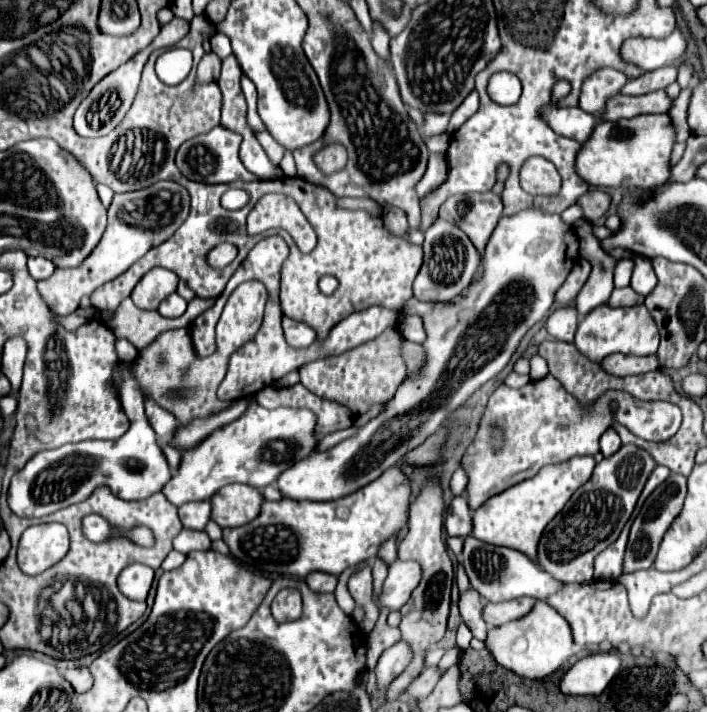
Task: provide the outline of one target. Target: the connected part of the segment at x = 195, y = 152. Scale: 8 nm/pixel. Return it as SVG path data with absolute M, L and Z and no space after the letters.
M213 128L203 136L187 140L187 144L177 150L177 168L185 178L205 184L223 184L225 180L255 180L255 174L245 170L243 162L239 160L239 144L241 134L227 128Z

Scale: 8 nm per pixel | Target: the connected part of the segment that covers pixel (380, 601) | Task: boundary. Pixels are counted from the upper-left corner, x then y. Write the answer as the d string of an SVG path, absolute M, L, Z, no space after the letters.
M395 560L389 566L389 576L379 596L373 598L373 604L379 608L387 608L387 610L399 610L409 600L419 580L421 580L421 566L417 562Z

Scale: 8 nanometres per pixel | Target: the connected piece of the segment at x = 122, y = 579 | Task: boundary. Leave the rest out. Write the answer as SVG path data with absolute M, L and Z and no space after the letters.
M129 564L117 580L117 586L123 596L131 600L145 600L153 582L153 570L145 564Z

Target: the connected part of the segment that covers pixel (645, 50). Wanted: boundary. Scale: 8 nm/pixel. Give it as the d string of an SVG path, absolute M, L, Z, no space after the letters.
M679 26L663 40L637 36L637 38L625 40L621 48L623 60L641 68L643 72L647 72L649 68L675 64L685 52L687 52L687 40Z

